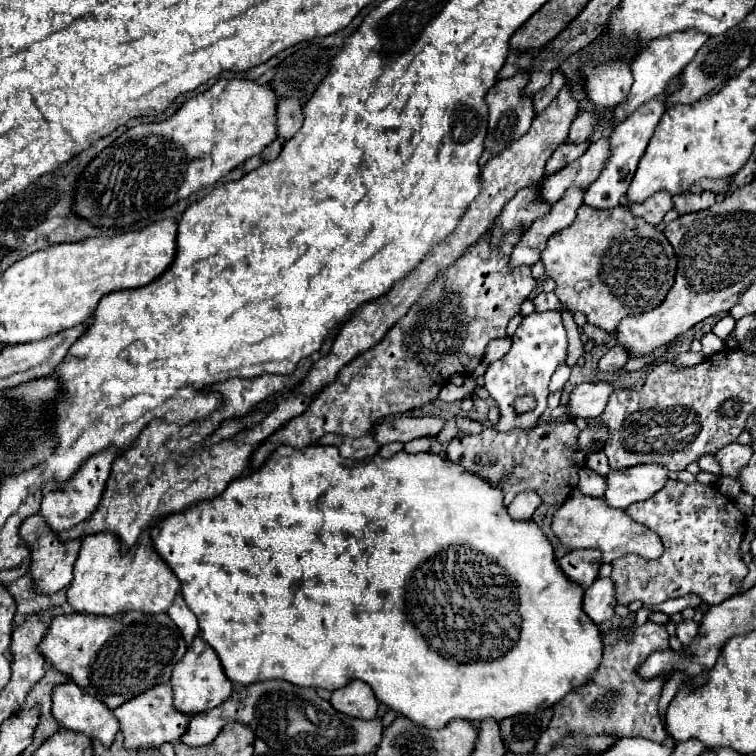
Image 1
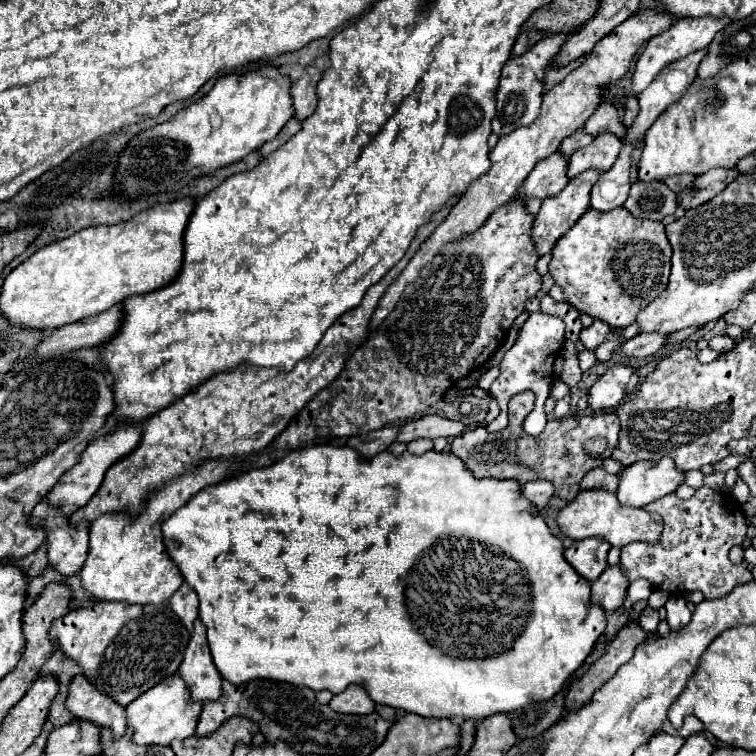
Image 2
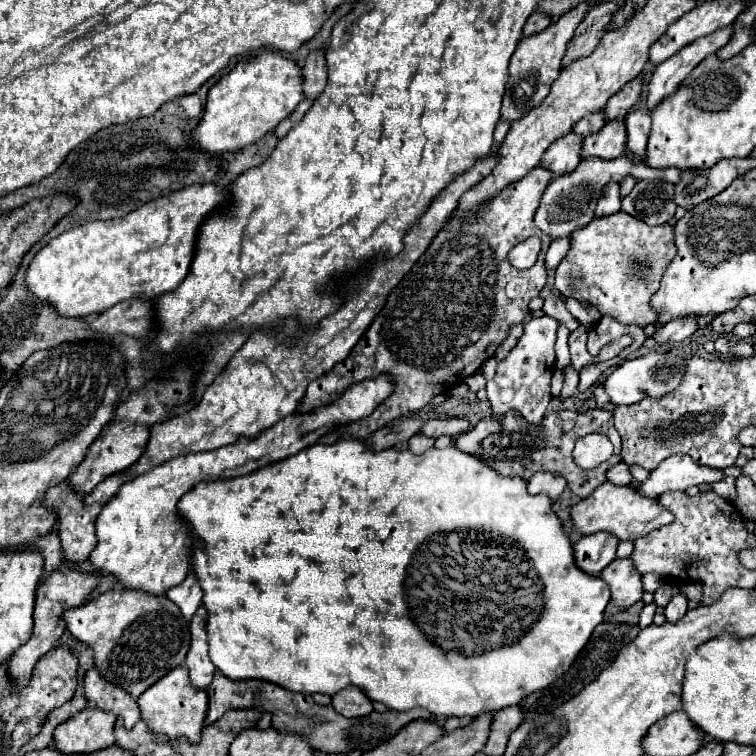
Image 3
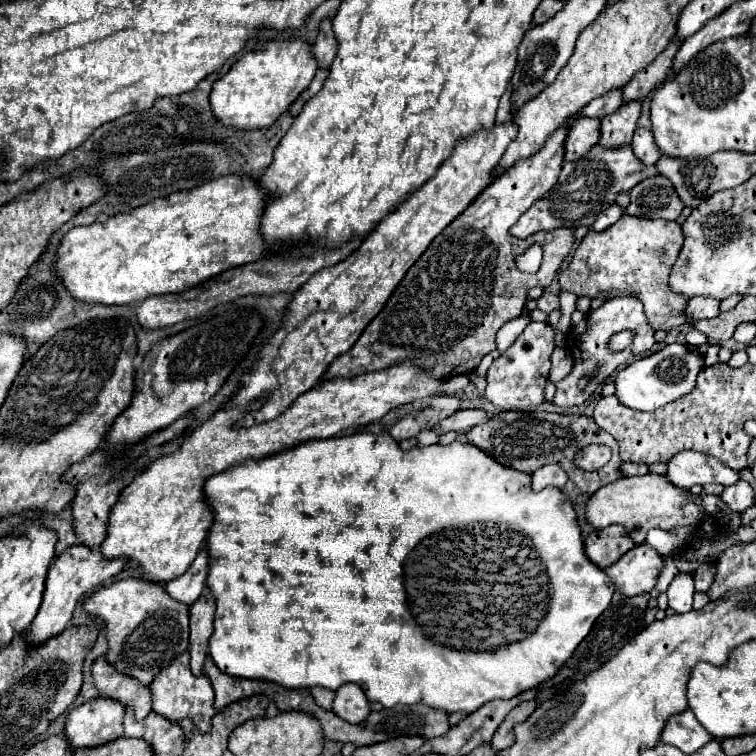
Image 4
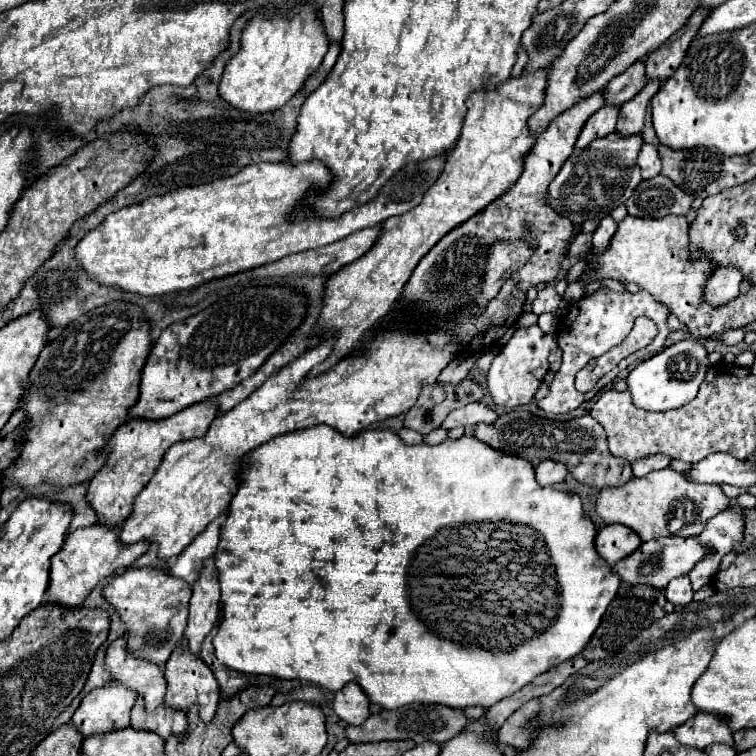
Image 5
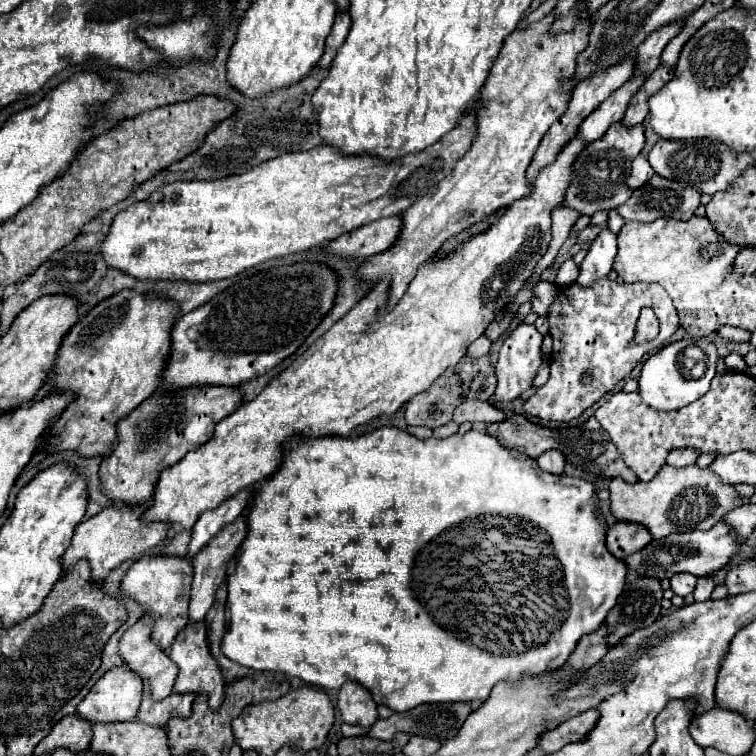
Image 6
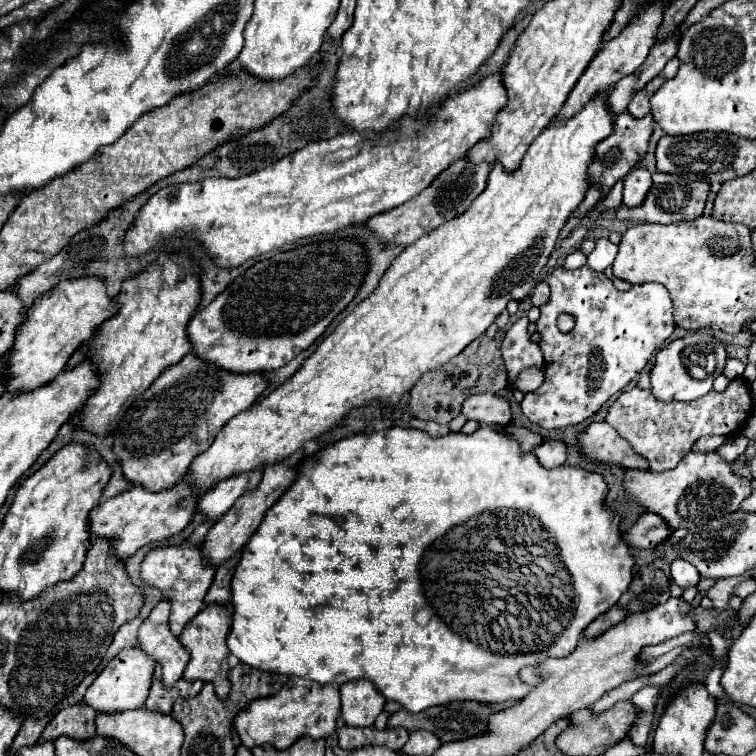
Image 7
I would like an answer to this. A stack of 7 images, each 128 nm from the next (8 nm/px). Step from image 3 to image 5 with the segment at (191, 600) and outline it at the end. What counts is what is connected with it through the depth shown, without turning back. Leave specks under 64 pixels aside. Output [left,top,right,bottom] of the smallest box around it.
[170,514,228,582]

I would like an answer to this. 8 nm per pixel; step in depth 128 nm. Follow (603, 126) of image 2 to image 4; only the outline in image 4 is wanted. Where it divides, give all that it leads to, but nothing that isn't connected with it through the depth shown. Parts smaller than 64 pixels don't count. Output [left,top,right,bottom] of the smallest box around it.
[624,38,682,102]

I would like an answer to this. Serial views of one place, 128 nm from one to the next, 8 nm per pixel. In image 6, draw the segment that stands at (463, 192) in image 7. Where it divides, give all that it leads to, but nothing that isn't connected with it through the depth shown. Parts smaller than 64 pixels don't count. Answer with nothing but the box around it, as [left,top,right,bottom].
[328,216,400,256]

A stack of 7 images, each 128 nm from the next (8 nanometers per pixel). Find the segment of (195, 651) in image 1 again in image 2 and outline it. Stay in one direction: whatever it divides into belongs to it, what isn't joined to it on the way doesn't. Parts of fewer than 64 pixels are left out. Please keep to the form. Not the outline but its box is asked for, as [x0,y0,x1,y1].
[178,620,222,702]

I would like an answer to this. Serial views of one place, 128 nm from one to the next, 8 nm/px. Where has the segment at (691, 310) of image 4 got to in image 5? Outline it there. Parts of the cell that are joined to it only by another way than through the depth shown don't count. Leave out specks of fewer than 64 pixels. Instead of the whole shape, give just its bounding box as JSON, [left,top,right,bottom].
[706,268,740,304]

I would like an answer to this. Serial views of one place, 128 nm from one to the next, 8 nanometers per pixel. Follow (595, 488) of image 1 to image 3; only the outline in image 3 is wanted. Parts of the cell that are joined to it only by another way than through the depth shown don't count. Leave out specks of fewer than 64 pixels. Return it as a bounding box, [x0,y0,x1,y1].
[608,462,634,484]

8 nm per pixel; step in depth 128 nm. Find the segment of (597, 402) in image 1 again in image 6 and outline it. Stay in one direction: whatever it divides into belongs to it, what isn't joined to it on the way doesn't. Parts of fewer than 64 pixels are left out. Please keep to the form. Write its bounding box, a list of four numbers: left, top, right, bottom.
[638,338,718,410]

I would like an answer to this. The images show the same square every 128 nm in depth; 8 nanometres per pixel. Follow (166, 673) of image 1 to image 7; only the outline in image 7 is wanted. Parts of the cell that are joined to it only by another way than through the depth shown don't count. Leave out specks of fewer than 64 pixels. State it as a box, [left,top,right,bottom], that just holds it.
[142,546,214,636]

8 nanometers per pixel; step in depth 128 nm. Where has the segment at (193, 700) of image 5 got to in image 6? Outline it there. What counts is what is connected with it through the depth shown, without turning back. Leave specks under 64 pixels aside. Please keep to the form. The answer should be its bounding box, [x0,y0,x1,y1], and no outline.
[168,622,224,708]

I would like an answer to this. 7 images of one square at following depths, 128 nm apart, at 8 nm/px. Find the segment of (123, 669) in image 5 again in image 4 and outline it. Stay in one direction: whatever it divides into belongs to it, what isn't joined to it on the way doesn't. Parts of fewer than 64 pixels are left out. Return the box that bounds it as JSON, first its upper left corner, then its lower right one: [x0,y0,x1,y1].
[92,656,152,720]

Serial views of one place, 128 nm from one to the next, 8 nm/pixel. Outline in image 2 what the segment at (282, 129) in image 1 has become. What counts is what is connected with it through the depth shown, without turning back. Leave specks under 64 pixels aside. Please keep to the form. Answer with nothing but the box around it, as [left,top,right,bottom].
[292,64,322,120]

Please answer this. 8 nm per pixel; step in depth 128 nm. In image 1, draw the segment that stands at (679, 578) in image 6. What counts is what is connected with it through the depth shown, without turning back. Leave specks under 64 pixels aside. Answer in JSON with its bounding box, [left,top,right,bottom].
[676,620,698,644]

